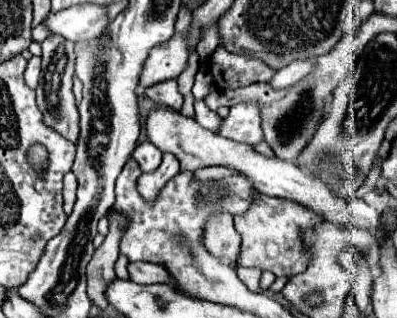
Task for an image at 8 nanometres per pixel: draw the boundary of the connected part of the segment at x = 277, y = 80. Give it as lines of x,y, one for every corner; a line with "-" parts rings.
296,59
294,63
288,63
286,67
278,69
278,73
276,73
274,79
270,81
270,85
276,87
276,89
294,85
294,83
298,83
300,79
304,79
312,69
314,69
314,59

